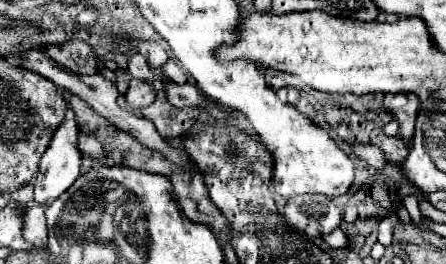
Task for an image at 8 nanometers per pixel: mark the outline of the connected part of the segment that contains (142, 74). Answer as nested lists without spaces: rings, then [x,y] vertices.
[[[133,54],[129,58],[129,74],[137,80],[149,80],[149,84],[155,84],[155,80],[157,80],[155,74],[149,70],[145,56],[141,56],[141,54]]]

